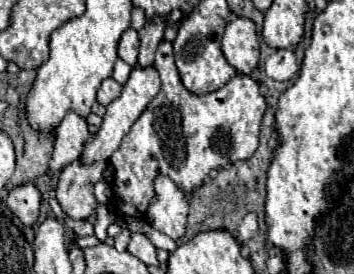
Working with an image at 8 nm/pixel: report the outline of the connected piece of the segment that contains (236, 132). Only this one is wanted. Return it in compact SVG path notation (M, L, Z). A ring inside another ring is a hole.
M163 40L155 52L155 68L159 70L159 76L163 82L159 94L151 100L145 112L137 118L137 122L125 134L119 150L113 152L113 156L109 158L115 170L113 210L125 216L135 216L135 218L145 216L145 208L149 206L149 196L153 196L153 176L157 176L157 172L165 172L167 176L177 180L177 184L181 184L185 192L189 192L195 186L201 186L211 170L223 168L225 164L231 164L237 160L251 158L259 144L259 126L267 108L267 102L259 92L259 82L255 82L247 74L235 74L225 86L221 86L215 92L209 92L203 96L191 94L179 78L175 58L173 58L173 46L167 40Z

